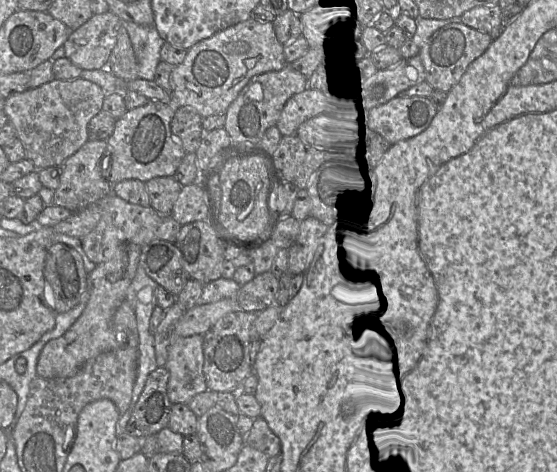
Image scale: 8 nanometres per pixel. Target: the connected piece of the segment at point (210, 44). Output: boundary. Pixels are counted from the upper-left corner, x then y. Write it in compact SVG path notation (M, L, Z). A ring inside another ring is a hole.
M248 18L200 40L187 50L183 62L173 67L172 103L190 107L202 118L225 114L252 77L281 70L287 64L284 45L278 40L273 23Z

